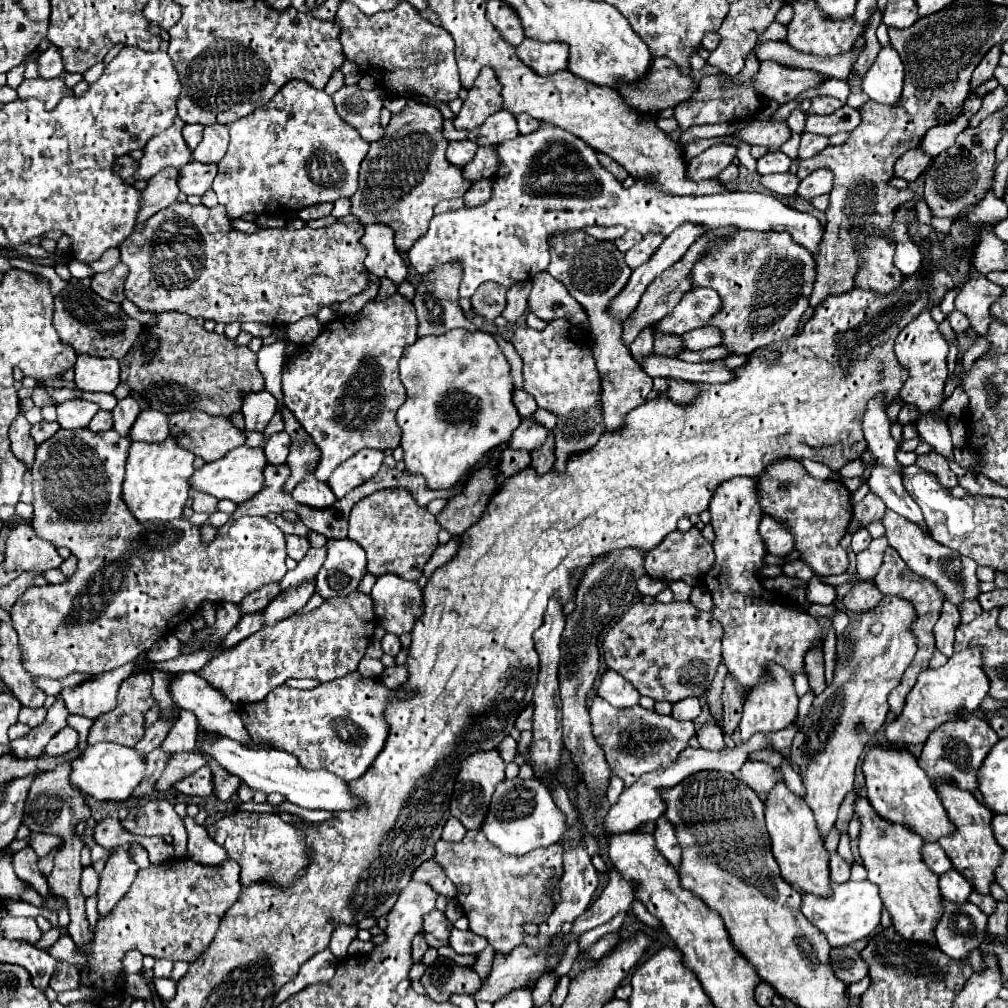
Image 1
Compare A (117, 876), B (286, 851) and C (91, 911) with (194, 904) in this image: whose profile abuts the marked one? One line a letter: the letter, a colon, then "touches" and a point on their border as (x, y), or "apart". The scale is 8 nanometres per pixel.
A: touches (122, 897)
B: touches (240, 869)
C: touches (96, 923)

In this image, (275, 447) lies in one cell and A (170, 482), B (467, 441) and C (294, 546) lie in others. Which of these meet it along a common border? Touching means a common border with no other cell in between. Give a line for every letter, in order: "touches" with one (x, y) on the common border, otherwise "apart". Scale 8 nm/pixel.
A: apart
B: apart
C: apart

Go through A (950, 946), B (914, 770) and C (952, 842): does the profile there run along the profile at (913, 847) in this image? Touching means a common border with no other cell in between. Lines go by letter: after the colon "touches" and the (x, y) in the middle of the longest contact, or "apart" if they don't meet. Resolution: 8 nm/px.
A: touches (937, 922)
B: touches (893, 823)
C: apart

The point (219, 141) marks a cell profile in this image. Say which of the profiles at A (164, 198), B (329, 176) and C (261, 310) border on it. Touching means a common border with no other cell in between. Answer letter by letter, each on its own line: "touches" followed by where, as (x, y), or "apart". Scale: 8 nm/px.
A: apart
B: touches (227, 146)
C: apart

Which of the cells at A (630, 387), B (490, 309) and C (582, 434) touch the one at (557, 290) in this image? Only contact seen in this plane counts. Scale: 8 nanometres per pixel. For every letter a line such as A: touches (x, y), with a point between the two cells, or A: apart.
A: touches (571, 296)
B: apart
C: touches (569, 321)

